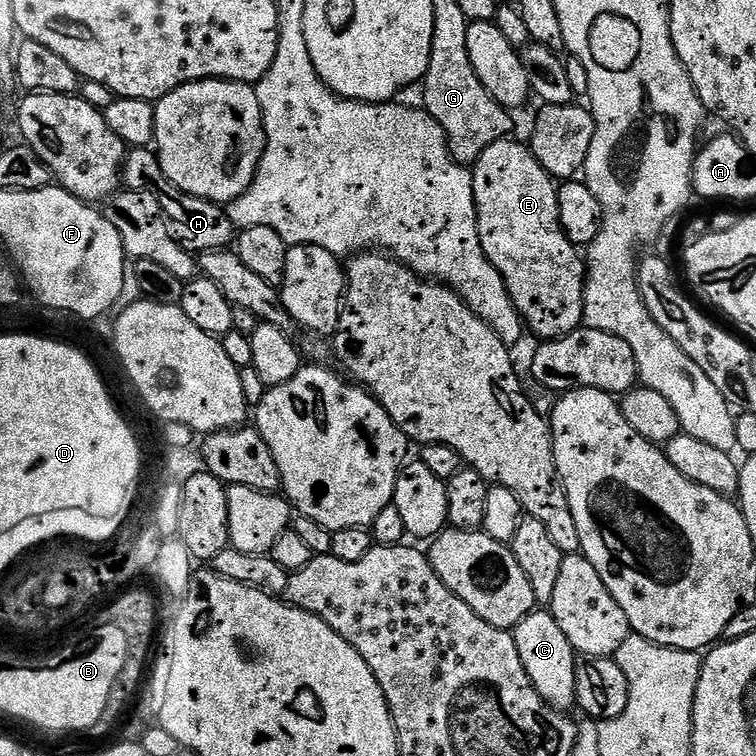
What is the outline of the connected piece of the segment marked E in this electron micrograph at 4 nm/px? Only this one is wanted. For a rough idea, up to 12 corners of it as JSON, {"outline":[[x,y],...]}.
{"outline":[[527,143],[471,169],[475,235],[527,331],[584,322],[586,264]]}

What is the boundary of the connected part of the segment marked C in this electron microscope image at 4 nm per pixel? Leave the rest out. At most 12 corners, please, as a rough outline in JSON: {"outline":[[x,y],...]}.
{"outline":[[551,611],[514,629],[518,658],[551,708],[576,704],[578,653]]}

